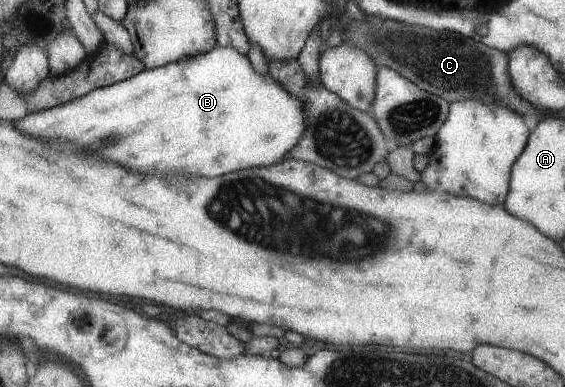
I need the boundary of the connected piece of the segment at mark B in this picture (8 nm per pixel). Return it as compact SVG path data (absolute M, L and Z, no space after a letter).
M215 46L207 53L197 53L197 57L185 57L177 63L143 69L65 105L29 113L17 123L17 127L31 135L75 141L95 153L103 153L105 159L113 159L129 171L175 173L177 169L177 173L215 177L247 167L267 167L286 157L303 135L307 123L305 117L303 99L293 97L271 75L257 73L245 54L237 53L231 47Z

